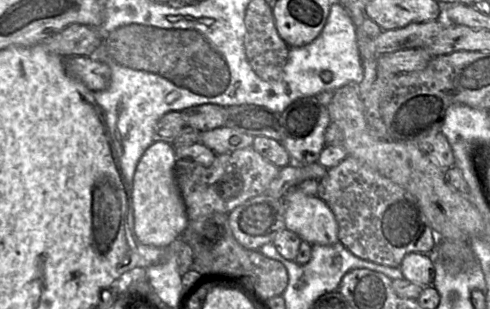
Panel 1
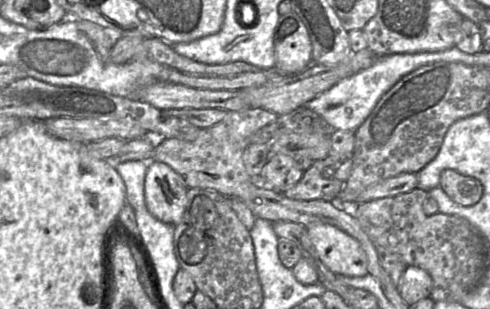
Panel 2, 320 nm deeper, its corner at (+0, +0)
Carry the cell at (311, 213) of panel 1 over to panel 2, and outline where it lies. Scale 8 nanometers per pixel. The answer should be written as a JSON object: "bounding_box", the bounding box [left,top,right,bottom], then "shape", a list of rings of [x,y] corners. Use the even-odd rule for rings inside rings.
{"bounding_box":[306,224,368,277],"shape":[[[329,224],[306,227],[323,264],[334,274],[362,277],[368,274],[368,260],[359,242]]]}

